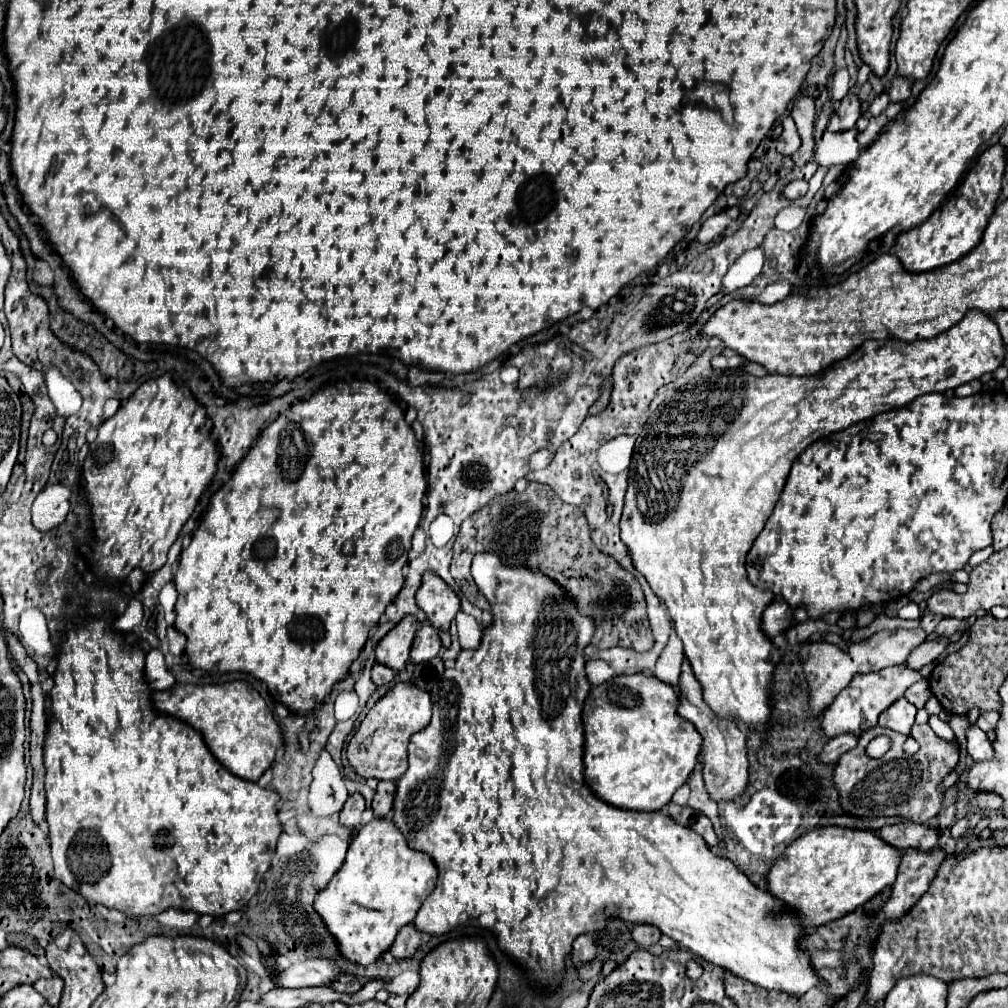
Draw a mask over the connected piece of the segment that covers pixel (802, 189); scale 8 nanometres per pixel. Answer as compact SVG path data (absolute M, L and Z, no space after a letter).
M791 180L785 188L783 188L783 196L787 200L795 200L795 198L801 198L805 196L807 192L807 182L805 180Z

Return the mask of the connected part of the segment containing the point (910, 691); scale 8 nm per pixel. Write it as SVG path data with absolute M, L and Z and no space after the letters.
M927 680L917 682L917 684L913 684L913 686L909 686L909 688L905 690L905 698L907 698L913 706L917 706L917 708L923 708L925 702L929 700L929 696L931 696L931 690L929 690Z

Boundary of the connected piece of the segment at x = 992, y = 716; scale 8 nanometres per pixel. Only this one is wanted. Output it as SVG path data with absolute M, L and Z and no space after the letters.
M981 712L975 724L977 724L983 732L989 732L989 730L995 728L997 720L999 720L999 712Z

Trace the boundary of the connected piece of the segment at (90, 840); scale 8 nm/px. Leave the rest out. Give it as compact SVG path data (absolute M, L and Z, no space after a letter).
M93 620L85 626L79 626L77 630L69 630L67 640L59 648L57 668L53 676L55 686L49 696L53 706L53 716L47 726L47 738L43 748L45 768L47 768L47 776L45 776L47 824L49 824L51 854L55 862L55 876L71 890L77 890L79 894L83 894L85 900L101 904L105 908L115 908L129 916L153 918L169 908L197 912L197 914L225 916L233 910L239 910L251 900L251 896L259 890L263 874L271 866L275 844L281 834L281 822L277 820L279 794L275 790L271 792L267 788L261 788L259 784L233 776L211 756L211 752L203 744L203 738L197 730L193 730L189 724L181 720L157 714L151 704L151 690L143 678L143 668L145 668L143 650L137 650L133 646L123 646L123 636L119 634L115 636L115 632L109 626L111 626L109 620Z

